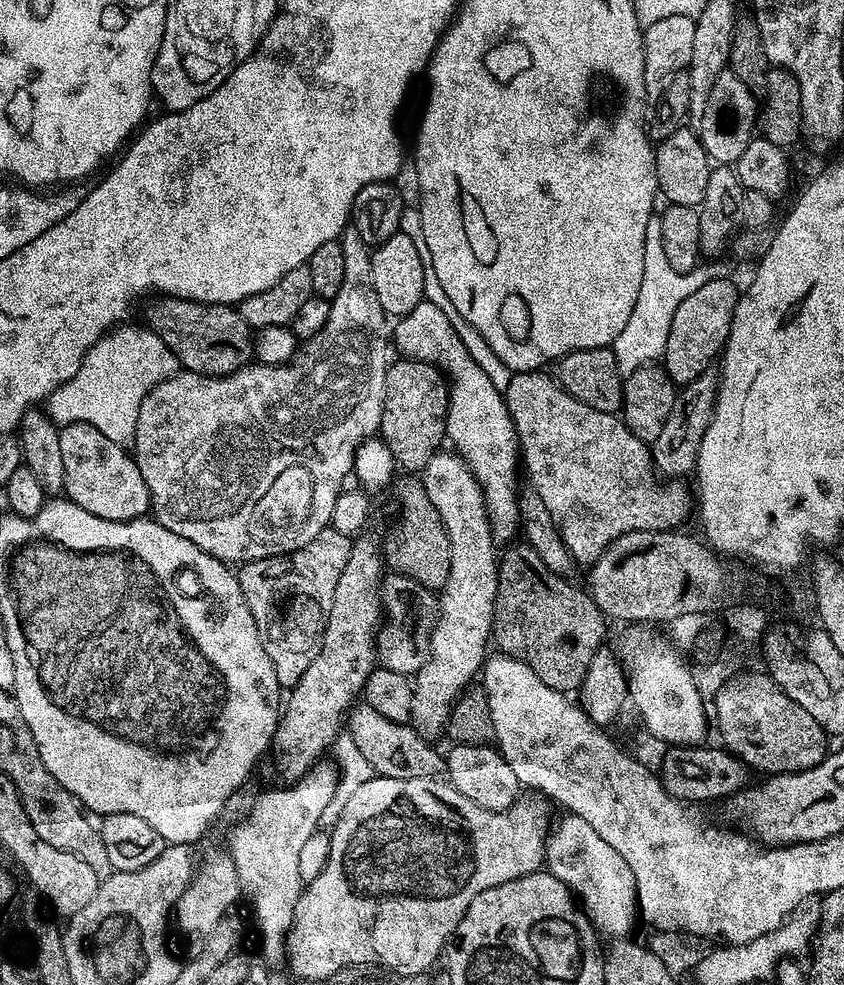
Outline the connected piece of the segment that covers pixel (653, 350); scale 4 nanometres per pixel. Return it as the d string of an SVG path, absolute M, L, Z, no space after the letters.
M653 214L646 226L646 266L642 270L642 290L638 290L638 302L634 302L634 314L630 314L626 330L618 334L614 345L616 364L621 373L633 372L663 357L670 322L674 322L674 310L678 310L684 299L690 298L690 294L694 294L694 290L709 279L709 273L703 270L679 272L670 267L670 261L662 251L662 222L659 215Z

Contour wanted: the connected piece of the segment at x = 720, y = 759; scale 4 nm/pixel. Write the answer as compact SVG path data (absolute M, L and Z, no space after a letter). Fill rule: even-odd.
M672 746L660 760L658 777L660 784L674 799L681 802L692 800L724 800L735 797L749 783L748 765L733 756L723 747L709 746ZM748 780L748 781L747 781Z

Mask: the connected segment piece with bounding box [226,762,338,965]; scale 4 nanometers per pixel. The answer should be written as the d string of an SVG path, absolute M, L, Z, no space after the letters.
M317 762L309 768L302 779L287 786L276 786L264 792L252 804L245 820L240 820L228 832L228 857L234 862L234 870L238 872L240 895L252 907L252 920L260 931L260 952L268 964L285 963L284 943L290 930L290 922L294 922L294 906L302 891L300 878L300 851L302 846L321 827L324 810L336 793L338 769L335 763Z

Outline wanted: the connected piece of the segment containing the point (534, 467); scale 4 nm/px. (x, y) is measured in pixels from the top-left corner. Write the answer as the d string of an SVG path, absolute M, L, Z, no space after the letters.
M537 370L535 372L518 372L510 378L509 388L504 390L504 401L510 410L510 418L516 427L516 433L520 439L520 454L522 457L522 468L526 473L528 471L527 483L535 490L543 505L550 510L550 520L556 525L560 531L562 542L566 542L566 550L570 550L573 561L577 565L591 566L599 558L607 547L622 535L630 534L631 531L662 531L670 532L681 527L680 524L688 515L694 512L694 496L686 485L682 484L679 479L672 478L667 482L661 482L658 479L658 473L653 467L652 450L645 441L634 438L634 434L630 434L630 430L625 426L623 419L617 413L603 412L598 410L591 402L574 398L570 393L560 385L559 380L551 375L547 376L547 371Z

